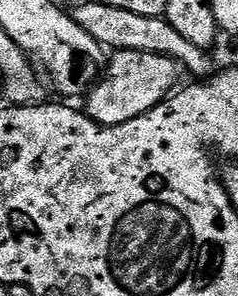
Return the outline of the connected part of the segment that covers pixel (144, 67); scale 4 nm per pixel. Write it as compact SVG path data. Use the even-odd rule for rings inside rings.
M119 49L109 58L104 76L85 98L84 112L98 125L128 123L140 115L152 112L160 102L171 96L172 90L179 84L178 73L180 66L170 57L156 55L152 51Z

